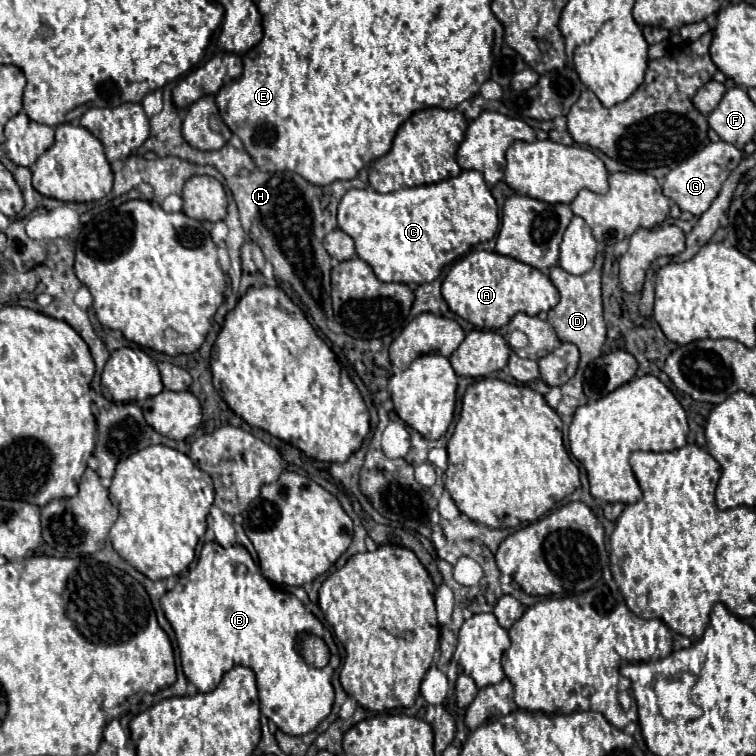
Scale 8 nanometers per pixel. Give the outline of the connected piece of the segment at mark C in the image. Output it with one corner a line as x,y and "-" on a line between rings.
462,170
456,178
416,188
402,188
390,194
380,194
372,188
350,188
338,204
338,226
354,240
356,252
366,260
382,282
424,284
436,280
446,264
462,258
472,246
494,238
498,230
498,206
492,198
482,172

